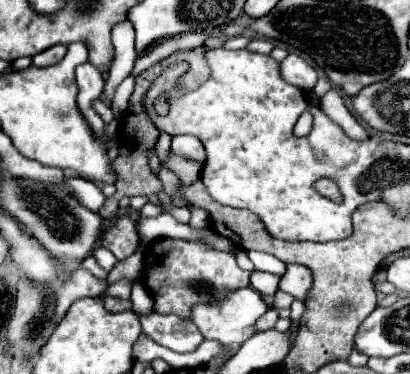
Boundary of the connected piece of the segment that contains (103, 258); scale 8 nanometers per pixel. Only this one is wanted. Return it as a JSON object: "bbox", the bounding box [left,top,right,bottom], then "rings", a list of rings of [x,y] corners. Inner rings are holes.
{"bbox":[93,246,117,272],"rings":[[[103,246],[97,248],[97,250],[93,252],[93,256],[97,258],[97,262],[99,262],[107,272],[109,272],[109,270],[115,266],[115,262],[117,262],[117,258],[115,258],[107,248],[103,248]]]}

